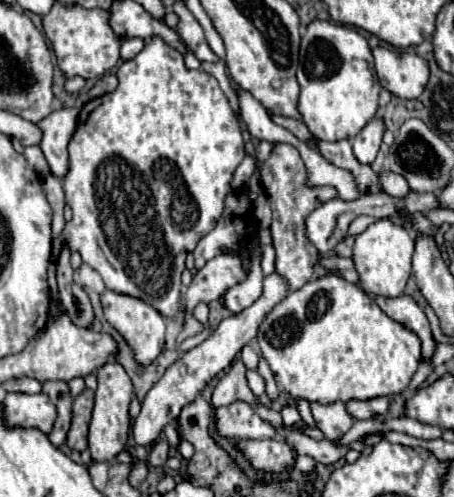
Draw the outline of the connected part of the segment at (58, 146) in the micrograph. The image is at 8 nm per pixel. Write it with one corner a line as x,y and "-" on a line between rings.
69,107
53,111
37,123
37,127
43,131
39,147
55,177
63,177
67,173
67,143
77,127
77,115
79,109

